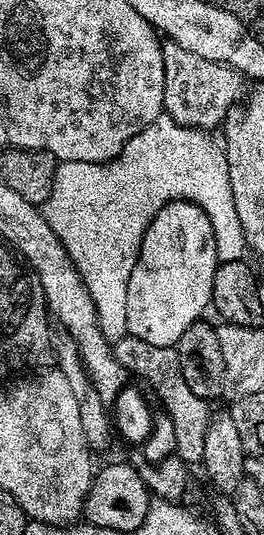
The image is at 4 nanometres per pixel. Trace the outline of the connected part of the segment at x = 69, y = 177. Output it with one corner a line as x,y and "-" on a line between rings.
162,114
159,118
155,118
155,122
151,122
151,126
139,130
139,134
135,134
135,138
131,138
131,142
127,142
123,146
121,153
113,160
109,160
106,164
100,164
99,162
71,162
70,160
62,160
58,163
53,185
51,186
51,194
45,199
43,205
45,221
47,222
47,226
51,226
51,230
55,232
55,238
59,238
59,242
63,242
63,246
75,266
75,270
79,270
79,274
87,286
87,294
91,294
91,302
95,302
95,310
99,318
99,330
110,342
119,341
127,334
125,330
127,282
129,281
131,270
135,270
135,262
137,261
137,255
141,249
141,243
145,237
147,226
153,221
155,214
159,214
159,210
163,206
170,204
173,200
189,200
195,206
199,206
207,214
207,218
211,218
211,230
215,232
215,250
217,251
218,261
235,262
236,260
246,259
247,245
245,243
243,228
239,226
239,214
235,211
235,198
231,198
231,174
227,170
225,150
218,141
216,144
209,136
212,135
208,131
199,128
188,128
179,122
175,122
170,116

